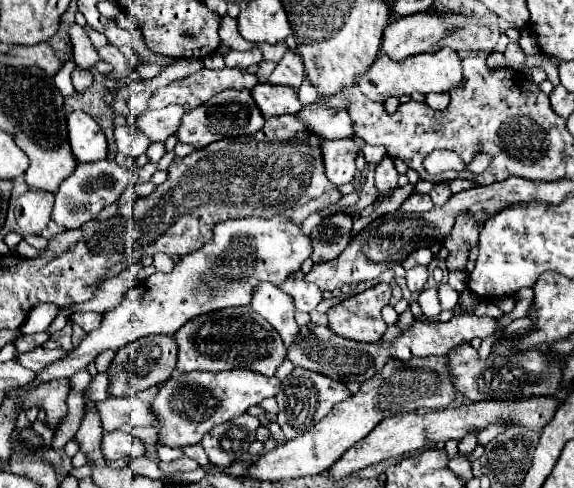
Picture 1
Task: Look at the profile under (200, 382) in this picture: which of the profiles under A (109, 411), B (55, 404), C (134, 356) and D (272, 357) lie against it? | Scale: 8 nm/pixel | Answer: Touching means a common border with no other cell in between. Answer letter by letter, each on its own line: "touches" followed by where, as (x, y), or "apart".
A: touches (155, 415)
B: apart
C: touches (167, 378)
D: touches (226, 369)

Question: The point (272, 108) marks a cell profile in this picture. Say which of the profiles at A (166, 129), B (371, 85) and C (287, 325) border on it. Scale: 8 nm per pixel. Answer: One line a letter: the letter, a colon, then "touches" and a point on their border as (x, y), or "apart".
A: apart
B: apart
C: apart

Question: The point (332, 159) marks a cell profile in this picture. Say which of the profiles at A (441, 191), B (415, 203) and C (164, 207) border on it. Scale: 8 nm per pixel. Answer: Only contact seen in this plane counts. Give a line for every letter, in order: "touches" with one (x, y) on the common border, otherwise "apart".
A: apart
B: apart
C: touches (324, 166)

